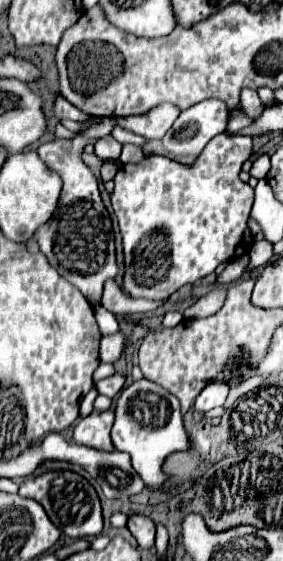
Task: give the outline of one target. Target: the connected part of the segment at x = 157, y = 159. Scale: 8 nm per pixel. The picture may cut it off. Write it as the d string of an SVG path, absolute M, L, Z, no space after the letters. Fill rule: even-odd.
M219 134L199 154L193 166L181 166L163 156L147 156L137 164L123 164L115 176L115 190L111 194L113 210L119 218L125 248L125 278L123 286L133 298L167 300L185 284L193 284L203 276L215 272L215 268L235 256L237 246L245 234L245 246L249 248L253 238L247 228L247 218L253 206L253 192L239 180L239 172L245 160L253 154L253 140L249 136Z

